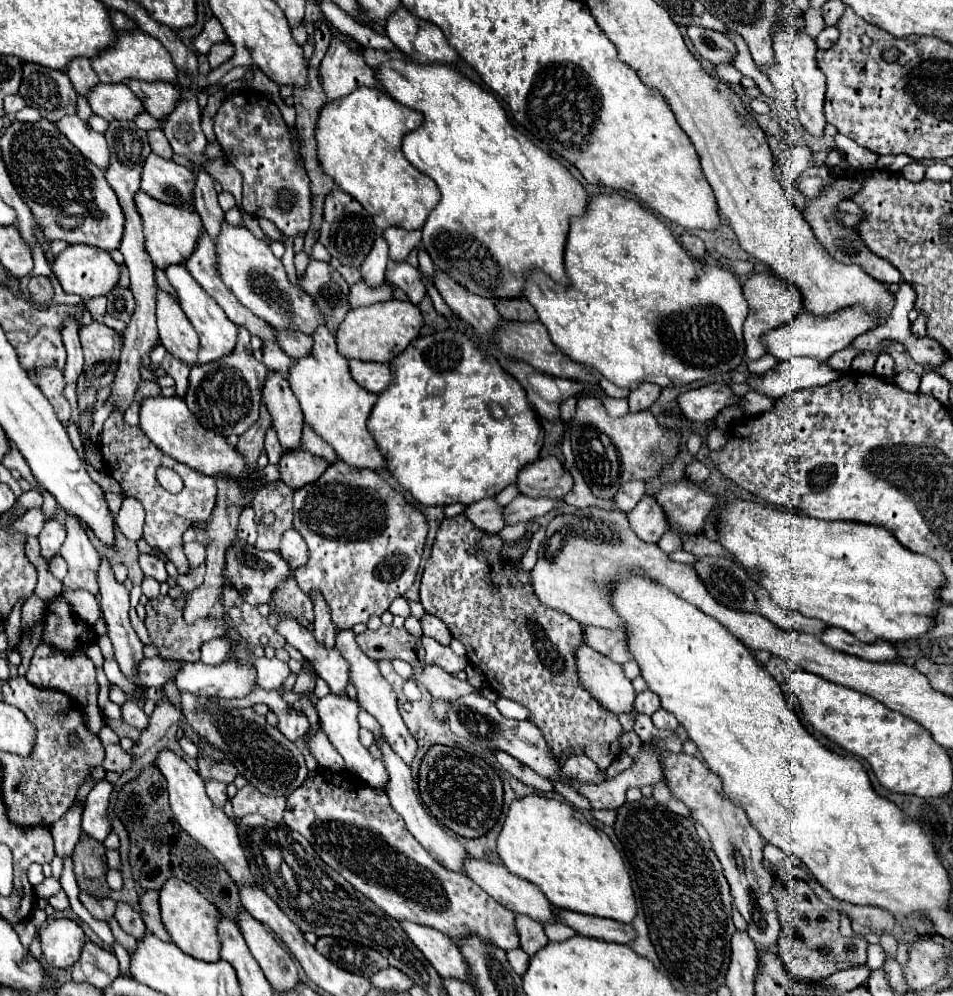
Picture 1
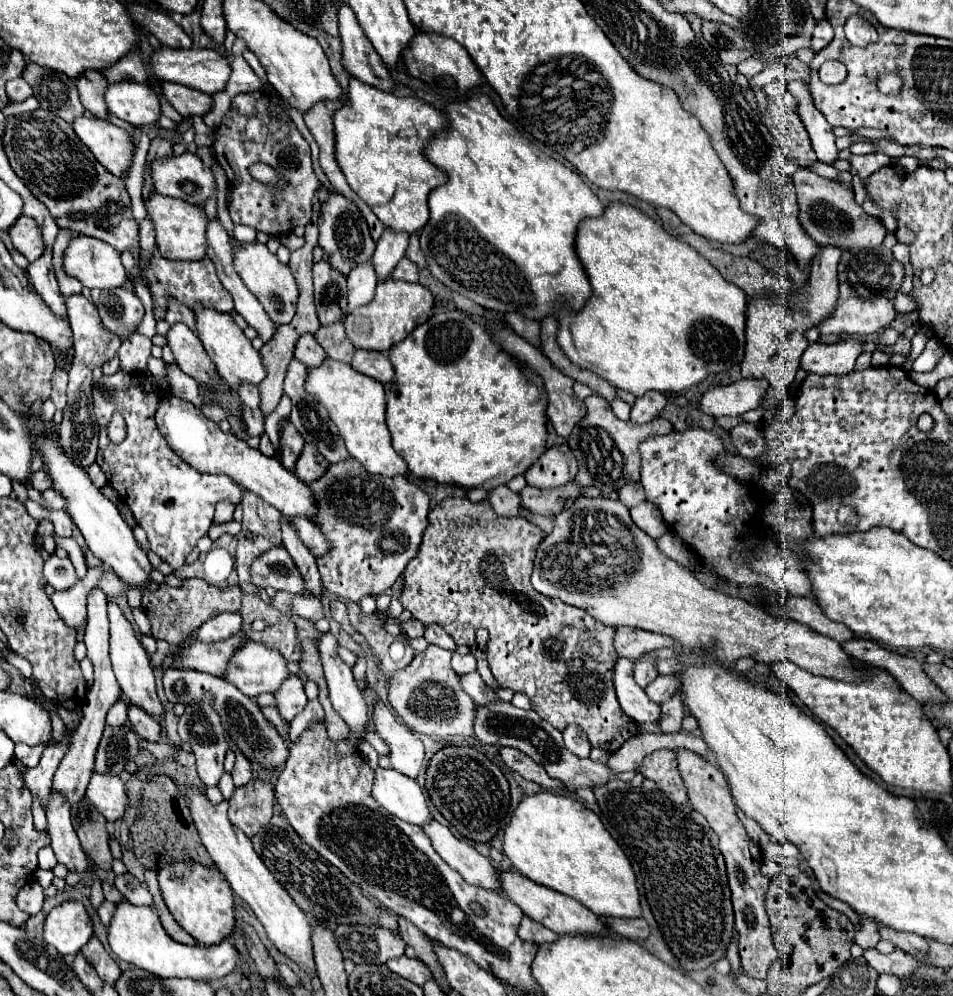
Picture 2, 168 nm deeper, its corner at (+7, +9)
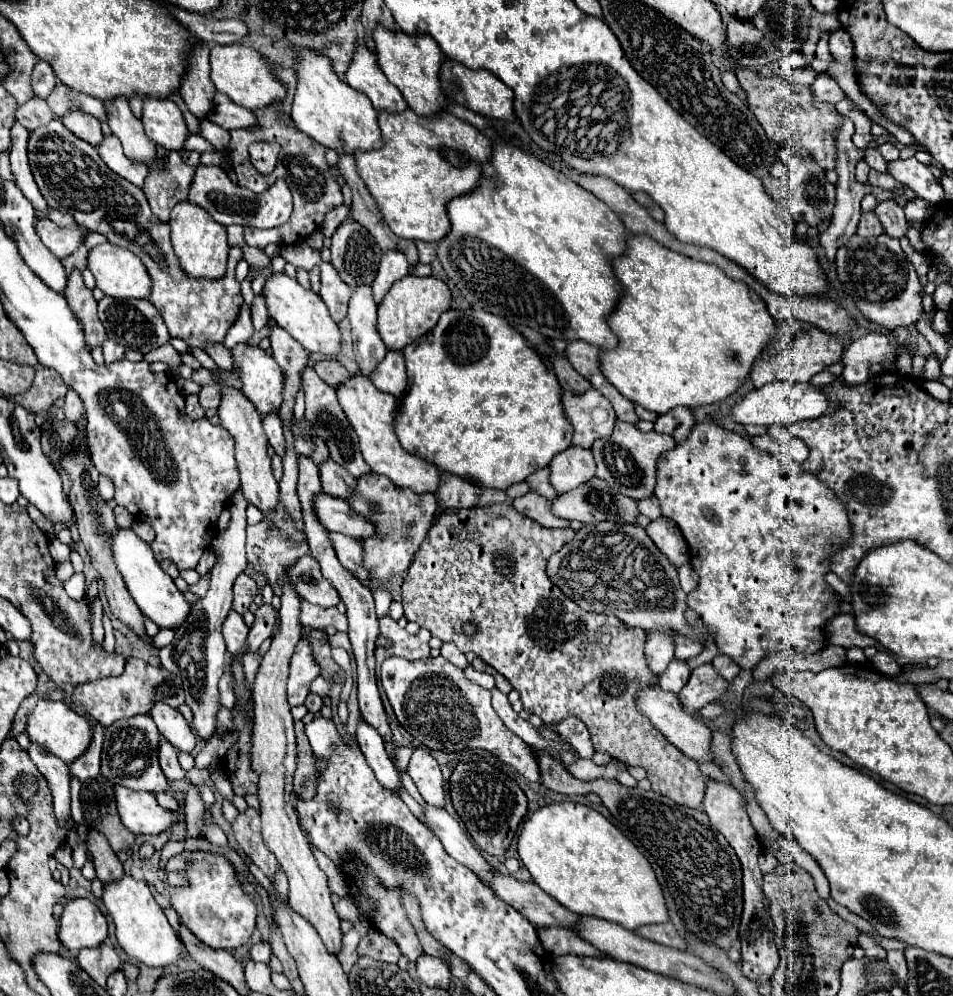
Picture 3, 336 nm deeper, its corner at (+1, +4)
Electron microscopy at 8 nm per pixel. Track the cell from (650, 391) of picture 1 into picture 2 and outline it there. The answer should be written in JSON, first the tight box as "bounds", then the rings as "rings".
{"bounds":[631,392,667,424],"rings":[[[647,392],[645,396],[637,398],[633,410],[631,410],[631,422],[635,424],[645,424],[651,422],[653,418],[659,418],[663,408],[667,404],[667,396],[659,392]]]}

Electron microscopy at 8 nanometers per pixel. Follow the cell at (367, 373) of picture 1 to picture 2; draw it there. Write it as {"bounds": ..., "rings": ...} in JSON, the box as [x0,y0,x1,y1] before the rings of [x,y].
{"bounds":[351,350,395,384],"rings":[[[357,350],[351,366],[361,374],[367,374],[367,376],[379,380],[381,384],[391,382],[393,374],[395,374],[389,356],[385,352],[375,352],[375,350]]]}

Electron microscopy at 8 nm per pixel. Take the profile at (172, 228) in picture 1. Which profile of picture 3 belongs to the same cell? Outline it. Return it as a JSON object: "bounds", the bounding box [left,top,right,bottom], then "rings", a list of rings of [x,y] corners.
{"bounds":[171,201,227,279],"rings":[[[181,201],[171,211],[171,243],[173,251],[179,259],[179,265],[185,275],[189,277],[205,277],[205,279],[217,279],[221,273],[225,273],[227,267],[227,231],[221,223],[215,223],[205,209],[197,209],[197,205],[189,201]]]}

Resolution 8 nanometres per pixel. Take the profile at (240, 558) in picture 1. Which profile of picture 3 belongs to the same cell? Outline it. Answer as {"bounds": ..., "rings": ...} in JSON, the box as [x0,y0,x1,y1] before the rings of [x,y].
{"bounds":[287,555,339,607],"rings":[[[303,555],[287,569],[289,581],[301,599],[321,607],[333,607],[335,603],[339,603],[335,589],[329,585],[329,581],[323,579],[321,569],[317,561],[313,561],[313,557]]]}

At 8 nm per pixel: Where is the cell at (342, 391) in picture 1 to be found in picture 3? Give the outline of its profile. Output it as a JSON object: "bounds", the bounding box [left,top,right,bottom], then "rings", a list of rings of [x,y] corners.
{"bounds":[335,373,439,493],"rings":[[[361,373],[349,377],[335,391],[337,391],[337,399],[339,399],[341,409],[345,411],[351,427],[355,429],[355,433],[359,437],[363,459],[367,461],[371,471],[389,477],[397,487],[407,487],[407,489],[411,489],[415,493],[427,493],[427,491],[433,493],[433,489],[437,487],[439,469],[435,469],[435,465],[429,465],[427,461],[421,461],[415,455],[405,453],[403,447],[399,445],[397,437],[395,437],[393,425],[395,425],[395,415],[397,415],[399,399],[389,395],[389,393],[379,391]]]}

